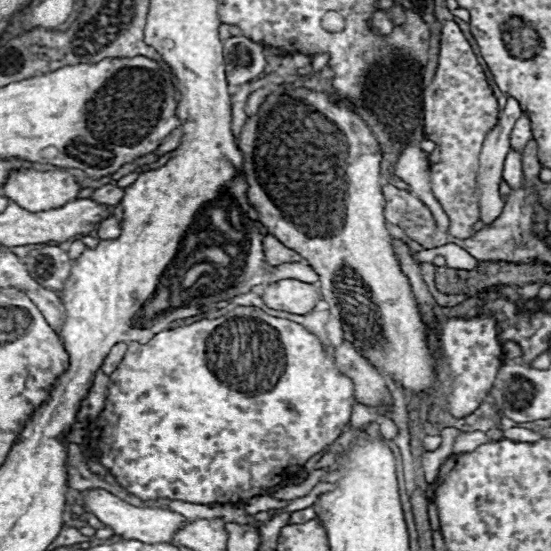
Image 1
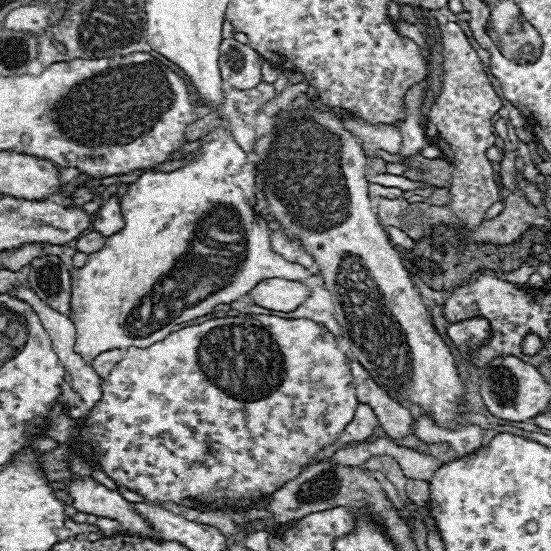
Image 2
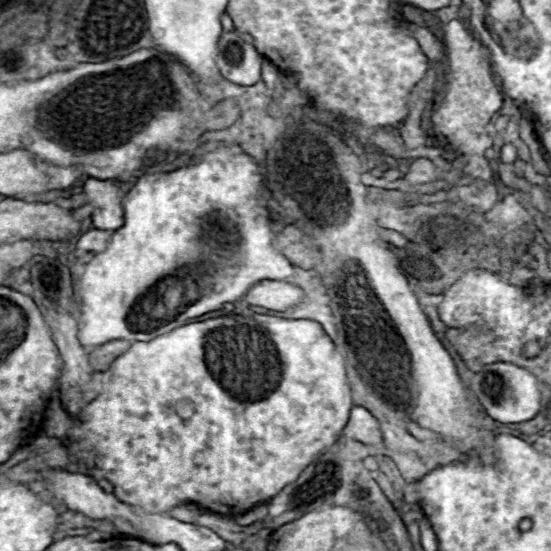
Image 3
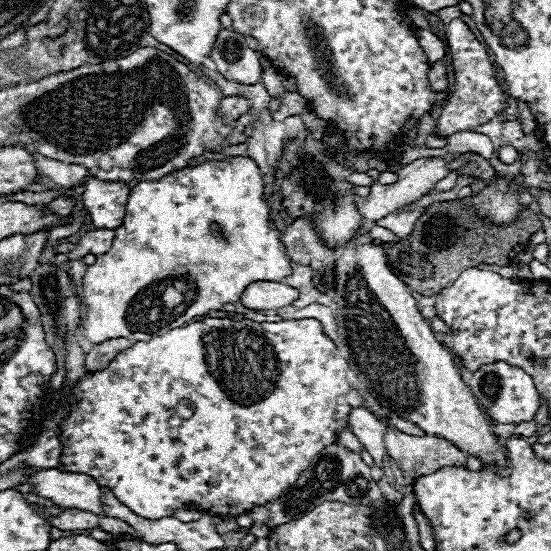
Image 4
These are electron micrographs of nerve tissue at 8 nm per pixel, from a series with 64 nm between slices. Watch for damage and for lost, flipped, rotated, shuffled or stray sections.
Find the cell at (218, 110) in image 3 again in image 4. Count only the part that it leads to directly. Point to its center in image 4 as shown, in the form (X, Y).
(233, 107)

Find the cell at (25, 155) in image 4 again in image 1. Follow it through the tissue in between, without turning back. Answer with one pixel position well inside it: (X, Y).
(38, 191)

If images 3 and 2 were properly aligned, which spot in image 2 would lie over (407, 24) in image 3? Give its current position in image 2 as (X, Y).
(408, 24)

